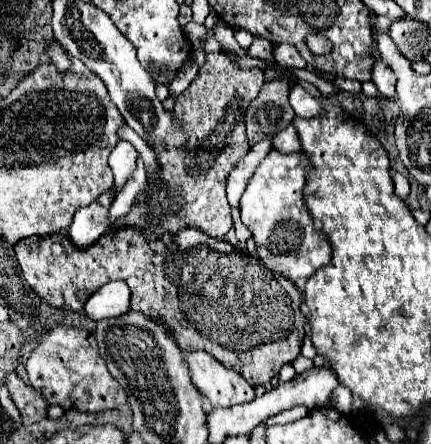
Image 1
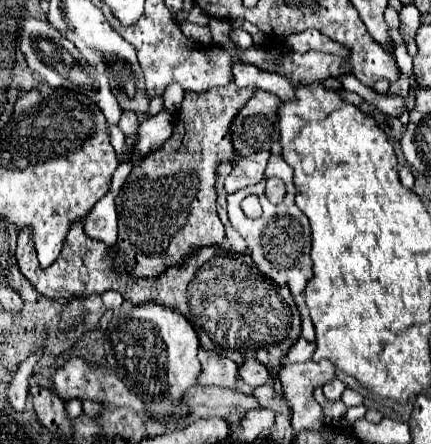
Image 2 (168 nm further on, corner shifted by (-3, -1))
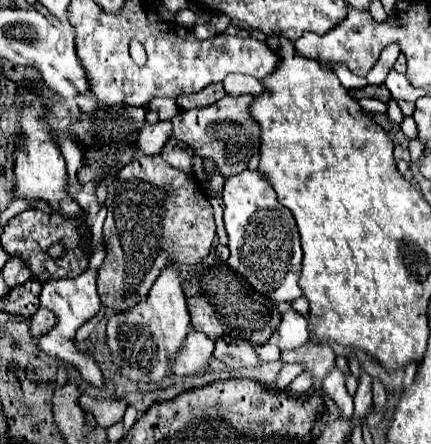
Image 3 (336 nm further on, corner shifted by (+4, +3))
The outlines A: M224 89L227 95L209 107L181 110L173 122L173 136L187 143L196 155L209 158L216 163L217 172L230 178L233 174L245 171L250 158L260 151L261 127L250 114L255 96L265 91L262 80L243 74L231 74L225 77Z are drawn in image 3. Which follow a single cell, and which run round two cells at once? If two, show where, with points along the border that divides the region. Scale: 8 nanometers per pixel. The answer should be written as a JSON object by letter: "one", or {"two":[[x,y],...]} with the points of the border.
{"A":{"two":[[227,94],[249,93],[254,96]]}}

